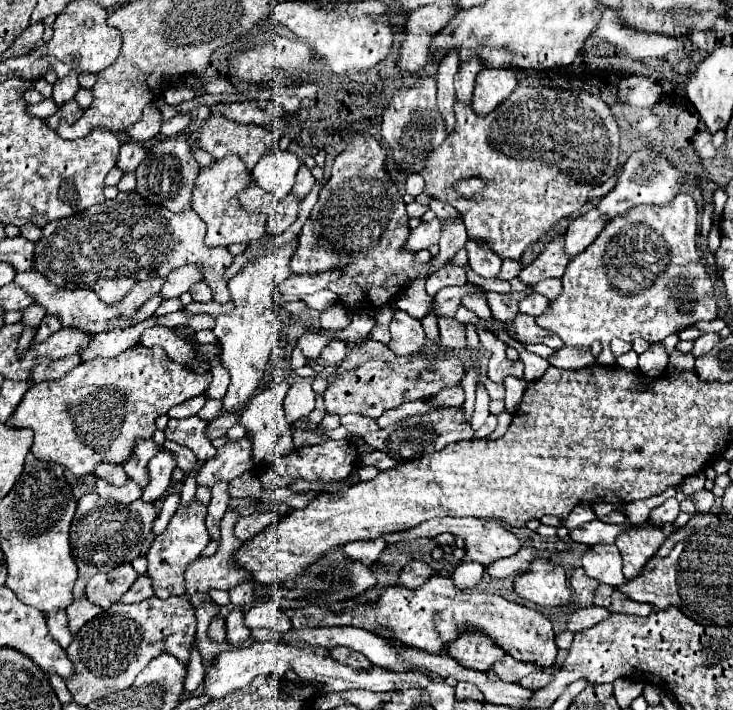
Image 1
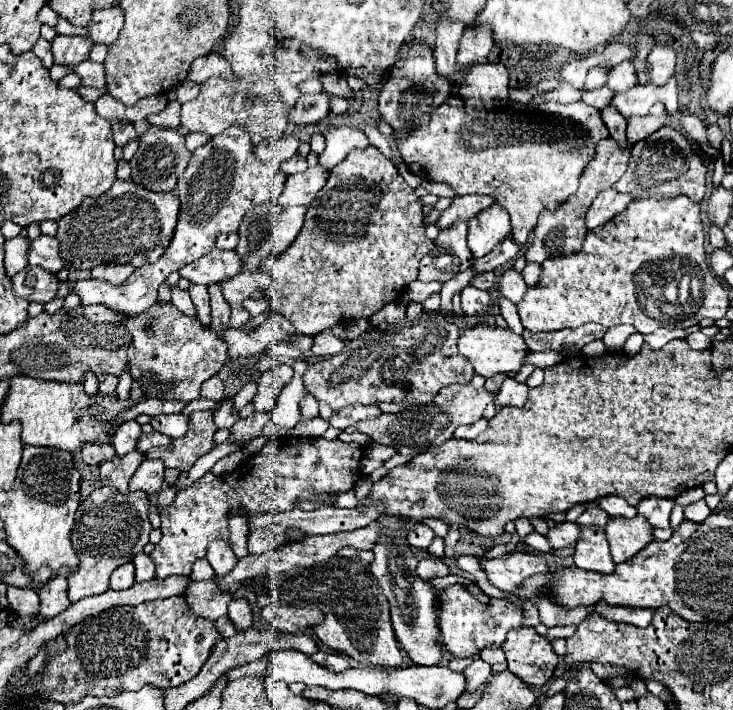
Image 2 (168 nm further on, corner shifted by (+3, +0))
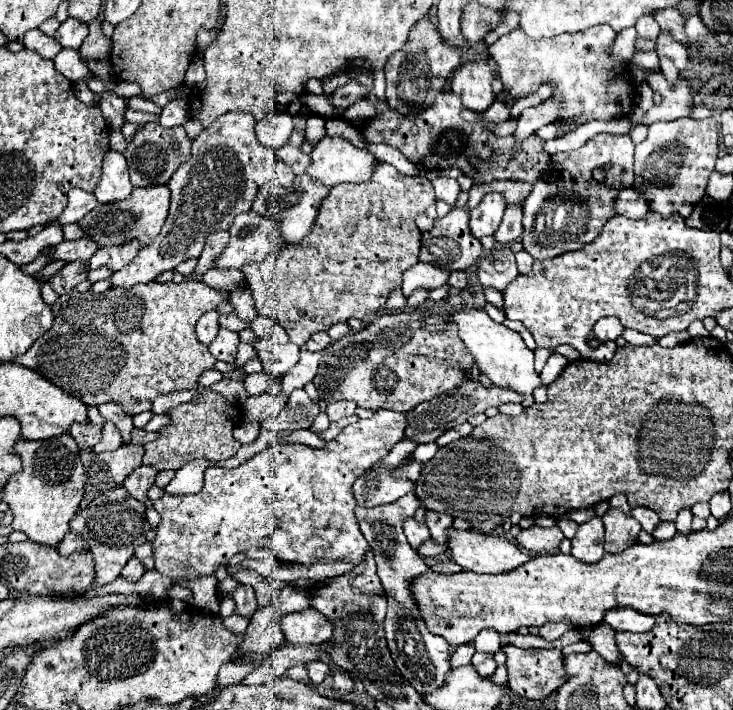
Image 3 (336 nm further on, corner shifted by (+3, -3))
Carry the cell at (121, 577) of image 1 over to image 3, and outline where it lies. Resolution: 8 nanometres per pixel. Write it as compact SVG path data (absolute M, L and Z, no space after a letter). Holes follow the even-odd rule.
M130 558L128 564L122 568L122 578L126 578L128 582L136 582L140 576L144 574L144 566L136 560L136 558Z

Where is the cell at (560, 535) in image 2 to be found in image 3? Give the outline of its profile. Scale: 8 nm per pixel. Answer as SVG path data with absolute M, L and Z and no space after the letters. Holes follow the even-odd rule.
M530 526L526 530L520 532L518 536L518 544L538 552L538 554L552 554L560 550L560 544L564 540L564 534L558 526L552 528L540 528L540 526Z

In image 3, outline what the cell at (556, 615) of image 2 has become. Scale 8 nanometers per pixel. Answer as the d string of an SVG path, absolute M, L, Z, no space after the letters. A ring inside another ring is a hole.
M548 622L548 624L544 624L544 626L540 628L540 636L552 642L552 640L560 638L566 630L572 630L572 628L574 628L572 624L564 624L564 622Z

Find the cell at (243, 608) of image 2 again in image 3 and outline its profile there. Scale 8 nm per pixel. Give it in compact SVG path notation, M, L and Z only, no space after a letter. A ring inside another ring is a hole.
M238 586L232 592L232 598L236 602L236 614L240 614L244 618L252 618L252 614L258 610L254 590L250 586Z

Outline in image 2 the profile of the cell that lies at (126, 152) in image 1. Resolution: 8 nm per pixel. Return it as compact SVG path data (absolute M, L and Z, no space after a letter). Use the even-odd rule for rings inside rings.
M122 119L122 121L112 121L110 123L112 125L112 137L114 137L114 143L116 145L126 145L130 139L136 139L138 135L136 135L136 129L134 129L134 125L128 121L128 119Z

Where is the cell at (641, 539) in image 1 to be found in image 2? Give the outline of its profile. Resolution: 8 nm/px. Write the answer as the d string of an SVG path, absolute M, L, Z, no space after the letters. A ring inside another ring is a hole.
M640 515L632 519L610 517L606 523L606 537L614 563L622 563L652 541L652 525Z

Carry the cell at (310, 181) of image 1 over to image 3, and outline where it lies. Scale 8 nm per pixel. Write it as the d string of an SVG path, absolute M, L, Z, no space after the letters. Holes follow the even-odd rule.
M282 146L278 152L278 158L280 160L284 160L292 170L294 170L294 174L296 176L300 176L300 174L304 174L306 172L306 168L310 166L310 156L306 156L300 148L294 148L294 146Z

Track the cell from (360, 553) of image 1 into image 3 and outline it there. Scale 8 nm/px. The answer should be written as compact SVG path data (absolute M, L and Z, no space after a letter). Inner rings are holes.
M378 410L372 418L368 420L360 420L356 424L350 424L346 426L332 442L328 442L324 448L310 448L306 444L272 444L270 448L266 448L264 452L256 454L254 458L246 460L244 464L240 464L238 468L208 468L206 474L204 474L204 488L198 492L198 494L192 494L192 496L170 496L170 494L164 494L162 498L154 500L152 508L160 514L160 524L158 524L158 530L156 530L156 540L154 540L154 558L156 558L156 570L168 578L172 578L174 582L184 582L184 580L196 580L200 576L214 576L216 568L218 566L226 566L228 560L238 554L238 552L246 552L248 548L252 546L266 546L274 552L274 556L278 560L284 560L284 562L298 562L298 564L304 564L304 566L312 566L314 562L318 560L342 560L342 562L350 562L350 564L360 564L366 560L366 552L368 552L368 542L364 540L362 532L360 532L360 526L358 526L358 520L352 512L352 508L356 506L354 502L354 494L352 494L352 484L356 478L360 478L376 460L380 460L382 456L388 454L388 450L400 442L404 438L404 424L406 424L406 418L404 414L400 412L390 412L390 410Z

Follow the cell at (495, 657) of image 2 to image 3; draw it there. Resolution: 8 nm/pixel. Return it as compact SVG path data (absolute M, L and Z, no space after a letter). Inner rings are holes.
M484 630L484 632L480 632L476 636L474 646L476 646L478 652L488 652L488 654L494 656L500 650L500 636L496 632L492 632L492 630Z

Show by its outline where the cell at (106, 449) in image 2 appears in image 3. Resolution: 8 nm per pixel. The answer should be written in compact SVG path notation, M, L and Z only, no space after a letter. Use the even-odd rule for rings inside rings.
M88 422L88 424L74 424L70 428L70 436L76 440L80 452L86 452L86 450L92 450L98 442L100 442L100 426Z

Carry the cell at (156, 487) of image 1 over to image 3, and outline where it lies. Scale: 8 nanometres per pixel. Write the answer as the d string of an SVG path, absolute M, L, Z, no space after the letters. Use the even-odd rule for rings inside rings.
M140 466L136 468L126 480L124 480L124 488L128 490L128 494L140 502L148 500L148 490L154 486L158 470L152 466Z

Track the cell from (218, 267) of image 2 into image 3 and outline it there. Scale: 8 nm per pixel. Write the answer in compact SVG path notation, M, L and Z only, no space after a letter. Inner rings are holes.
M254 212L238 214L230 228L230 242L216 258L214 268L242 270L246 264L262 262L274 252L278 254L282 248L280 242L280 226L274 218L268 220Z

